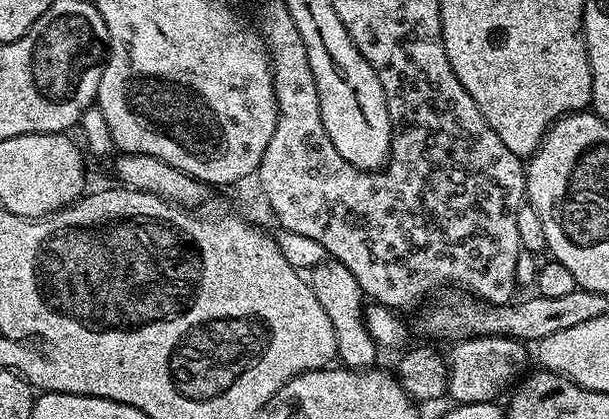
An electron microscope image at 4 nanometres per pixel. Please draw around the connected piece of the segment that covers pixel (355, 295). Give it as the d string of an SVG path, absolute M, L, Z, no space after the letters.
M325 259L307 274L306 280L308 286L314 291L314 299L318 299L318 303L322 303L322 311L326 311L326 315L334 327L339 364L349 369L366 369L375 366L378 346L364 322L366 298L358 287L358 279L354 279L354 275L350 275L350 271L341 261Z

